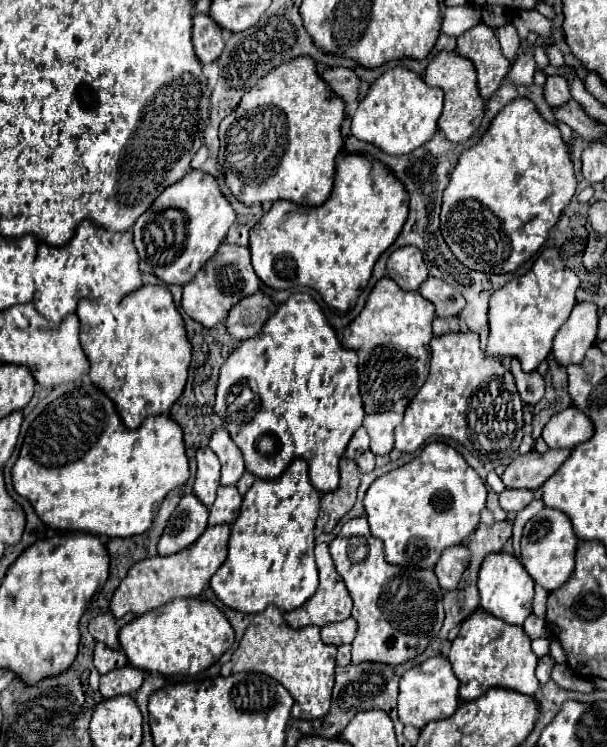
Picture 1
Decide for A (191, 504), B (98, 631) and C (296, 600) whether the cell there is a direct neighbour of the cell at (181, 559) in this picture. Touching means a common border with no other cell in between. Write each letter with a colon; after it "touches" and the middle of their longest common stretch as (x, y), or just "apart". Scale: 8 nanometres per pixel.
A: touches (186, 547)
B: touches (122, 615)
C: touches (224, 561)

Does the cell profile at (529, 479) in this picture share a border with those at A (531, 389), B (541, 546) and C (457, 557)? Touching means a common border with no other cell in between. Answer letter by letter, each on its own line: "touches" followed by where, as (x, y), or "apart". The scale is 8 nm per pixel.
A: apart
B: apart
C: apart

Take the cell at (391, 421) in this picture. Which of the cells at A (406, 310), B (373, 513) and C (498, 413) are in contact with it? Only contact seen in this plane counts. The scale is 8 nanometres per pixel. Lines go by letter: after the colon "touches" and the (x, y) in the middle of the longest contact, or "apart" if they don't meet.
A: touches (385, 411)
B: apart
C: touches (394, 431)

